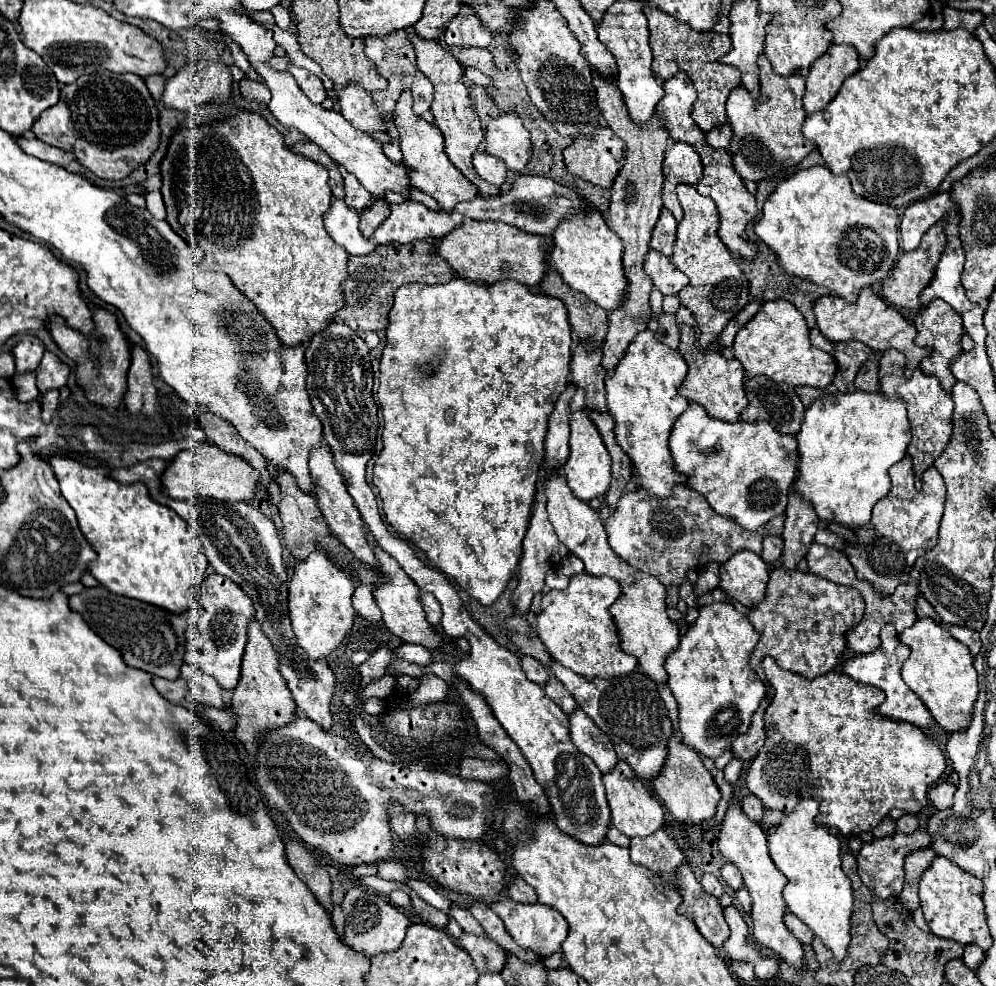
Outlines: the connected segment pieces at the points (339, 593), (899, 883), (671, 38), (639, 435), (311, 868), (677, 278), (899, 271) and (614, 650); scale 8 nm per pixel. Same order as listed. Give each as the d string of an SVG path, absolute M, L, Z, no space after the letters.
M322 550L312 552L296 568L288 584L288 616L292 622L296 642L308 654L310 660L328 658L330 654L334 654L344 636L350 632L354 624L352 592L352 578L344 574Z
M896 830L892 836L876 838L870 843L863 843L862 850L858 852L858 874L862 882L872 890L874 896L878 898L898 896L904 888L904 858L910 852L916 852L928 846L930 846L928 830L916 830L912 834L902 834Z
M644 4L644 16L648 18L650 30L650 48L654 54L652 72L658 82L672 78L676 72L684 70L696 88L696 102L692 106L692 120L704 130L710 132L714 126L728 122L726 118L726 100L730 92L740 86L740 72L732 66L720 62L724 54L730 52L732 40L726 34L716 32L694 32L690 26L674 20L672 16L660 12L658 8Z
M644 330L630 342L626 356L620 360L614 374L606 378L606 402L608 402L608 412L614 418L616 442L630 456L630 462L636 468L638 486L646 490L650 498L668 498L672 492L672 486L686 484L686 476L674 470L672 454L668 448L668 436L672 432L672 426L678 420L678 416L688 408L688 400L678 394L678 388L684 382L686 372L688 372L688 366L684 358L670 346L656 340L654 332Z
M284 836L284 852L286 852L286 860L288 864L294 868L296 876L314 892L314 896L318 898L318 902L332 912L332 902L330 902L330 876L328 872L316 862L316 858L310 854L310 850L300 844L298 840Z
M650 250L648 258L644 262L644 272L652 278L652 284L664 294L664 296L678 296L678 292L688 284L686 274L682 274L668 256Z
M942 222L932 226L930 232L926 232L926 236L922 238L920 246L912 252L904 252L896 266L892 268L890 276L884 280L882 284L882 294L884 298L888 300L888 304L892 306L898 306L898 308L908 308L908 310L914 310L918 312L920 310L920 302L918 302L918 294L928 286L928 282L932 280L934 276L934 268L942 256L942 250L946 246L946 236L944 236L944 228L942 228Z
M590 574L572 576L566 590L550 590L548 594L544 594L540 604L542 610L536 618L536 632L550 656L572 672L584 676L586 680L610 680L614 676L632 672L638 660L622 652L616 624L608 612L618 596L620 584L614 578Z

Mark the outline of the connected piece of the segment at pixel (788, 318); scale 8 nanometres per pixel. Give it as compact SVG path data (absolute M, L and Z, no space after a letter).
M770 300L760 306L756 316L736 334L734 356L742 362L746 376L764 374L776 382L796 386L814 386L824 390L836 376L836 360L810 344L810 330L794 304L788 300Z

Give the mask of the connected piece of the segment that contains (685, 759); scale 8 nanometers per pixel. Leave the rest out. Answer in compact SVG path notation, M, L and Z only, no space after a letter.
M676 736L670 738L666 764L662 766L662 772L658 776L654 776L652 790L656 792L656 796L664 802L664 806L672 812L672 816L678 822L704 824L704 822L712 820L716 814L716 804L720 800L720 792L718 792L712 776L704 768L702 760L698 758L698 754L694 750L690 750L688 746L684 746Z

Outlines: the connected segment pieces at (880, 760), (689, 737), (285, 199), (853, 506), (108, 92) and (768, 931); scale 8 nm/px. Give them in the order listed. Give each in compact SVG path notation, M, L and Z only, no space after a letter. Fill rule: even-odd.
M764 658L762 662L764 666L764 672L772 684L772 688L776 690L776 696L772 700L772 704L768 706L766 710L766 728L768 728L768 738L766 738L766 744L760 748L758 756L752 760L750 768L748 768L748 774L746 774L746 786L750 790L750 794L754 794L756 798L760 798L764 802L766 808L772 808L772 810L780 810L780 812L792 812L794 806L798 804L798 800L802 798L816 798L820 802L820 812L818 812L818 818L816 822L822 824L822 826L830 826L830 828L838 828L840 834L844 836L858 836L862 832L872 832L880 822L882 818L892 810L892 808L900 808L908 814L918 814L922 808L928 806L928 788L934 786L938 782L938 778L942 776L944 768L946 768L946 758L942 756L938 744L928 736L924 734L918 726L914 724L906 724L906 722L898 722L898 720L890 720L890 718L884 718L880 714L876 714L876 708L882 704L884 700L884 694L882 690L878 690L876 686L866 686L866 684L858 684L854 682L850 676L846 674L840 674L840 672L828 672L824 676L818 676L814 680L808 680L800 674L790 674L788 670L782 670L772 658ZM852 686L866 686L866 690L862 692L852 692Z
M714 602L704 608L700 608L700 616L694 622L694 626L682 636L676 650L672 650L666 656L666 672L668 672L668 688L672 690L678 710L680 710L680 734L684 744L694 746L696 752L716 760L726 748L732 746L732 742L744 734L750 726L752 714L758 710L760 702L766 696L766 686L756 676L756 672L750 668L748 660L750 654L760 640L758 630L750 624L746 614L740 614L732 604L728 602Z
M238 110L234 116L228 116L222 122L216 122L216 124L204 124L204 126L198 126L194 130L188 124L180 126L180 130L174 134L174 138L172 138L172 142L168 146L168 152L166 152L166 158L160 164L160 170L162 170L162 196L164 196L166 210L168 210L168 218L166 220L172 226L172 230L178 236L182 236L184 240L188 240L192 244L198 244L206 252L206 264L210 264L218 272L224 272L232 280L232 284L246 298L250 298L254 302L256 310L266 320L270 320L270 324L274 326L280 344L284 344L286 348L304 344L312 336L322 332L332 322L334 314L346 302L344 300L344 292L342 292L342 282L348 276L348 266L346 266L348 254L344 252L342 246L338 246L338 244L334 244L334 240L330 240L330 234L324 228L324 214L328 212L328 208L332 204L328 172L326 172L324 166L320 166L320 164L316 164L316 162L312 162L312 160L288 150L284 146L282 134L276 128L272 128L260 114L254 114L254 112L248 112L248 110Z
M834 392L824 394L804 412L802 428L796 434L798 440L798 480L796 492L814 504L814 510L822 522L838 522L842 526L860 528L870 520L872 506L890 492L888 468L906 456L910 442L910 424L906 416L906 404L900 396L888 398L882 392Z
M108 70L94 76L84 74L62 88L60 102L42 112L32 126L32 132L50 146L74 152L78 162L96 176L124 180L136 168L144 166L158 148L158 106L144 80L136 74Z
M730 798L730 802L728 802L728 810L724 814L720 834L718 834L718 848L720 848L720 854L740 870L740 874L744 878L744 886L752 896L750 916L752 916L752 934L754 934L756 942L774 950L788 964L792 964L796 970L800 970L804 964L802 962L802 956L804 956L802 944L790 934L790 930L784 928L784 922L782 922L782 916L786 912L786 904L782 900L782 890L786 886L786 878L782 876L782 872L778 872L778 868L774 866L774 862L768 854L764 830L742 812L738 798Z

